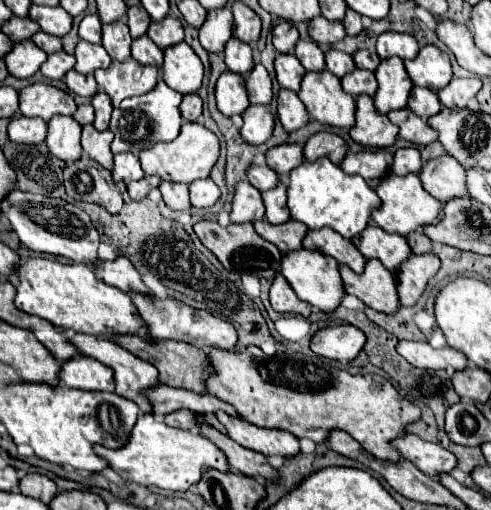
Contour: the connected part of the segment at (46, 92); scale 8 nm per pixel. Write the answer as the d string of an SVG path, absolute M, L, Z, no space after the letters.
M40 82L20 92L20 112L28 118L42 118L48 122L56 114L72 116L76 112L76 102L68 92Z

